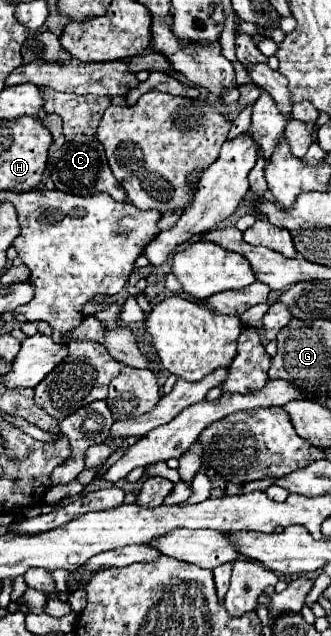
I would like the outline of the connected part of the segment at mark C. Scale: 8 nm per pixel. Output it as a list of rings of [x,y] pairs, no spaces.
[[[76,135],[74,139],[66,141],[54,153],[52,163],[50,163],[50,177],[56,185],[56,189],[64,191],[64,193],[74,193],[74,195],[82,195],[82,197],[88,197],[94,193],[108,193],[116,201],[126,201],[124,189],[120,187],[120,183],[116,181],[116,177],[112,175],[110,167],[106,163],[102,143],[90,135]]]

